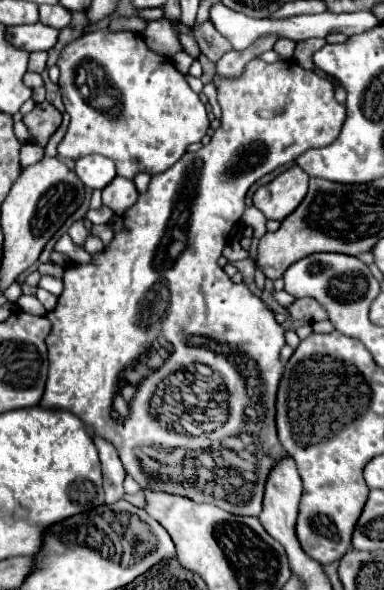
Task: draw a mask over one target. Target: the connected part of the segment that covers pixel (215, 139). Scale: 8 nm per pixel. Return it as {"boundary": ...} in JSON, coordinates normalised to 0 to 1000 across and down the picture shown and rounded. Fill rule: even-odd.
{"boundary":[[[656,100],[630,131],[578,134],[563,127],[557,141],[568,147],[568,175],[578,181],[578,212],[557,222],[547,242],[510,259],[479,259],[474,269],[464,269],[438,290],[396,300],[385,324],[370,327],[354,351],[323,364],[328,388],[302,395],[297,408],[271,419],[271,425],[240,432],[240,449],[188,446],[172,453],[167,493],[151,503],[146,524],[125,531],[125,541],[135,544],[135,561],[120,571],[130,632],[104,690],[182,697],[214,710],[240,737],[286,747],[328,802],[370,829],[474,839],[505,846],[510,853],[557,853],[563,859],[615,873],[672,873],[682,866],[693,812],[708,792],[745,771],[719,734],[719,663],[740,632],[729,592],[745,578],[740,558],[719,547],[714,531],[677,510],[677,503],[651,497],[641,483],[609,483],[563,442],[599,405],[604,385],[625,375],[641,354],[641,324],[693,293],[724,286],[729,280],[760,276],[781,259],[865,242],[901,202],[901,181],[870,168],[870,147],[854,134],[776,114],[766,103],[688,107],[682,100]],[[516,575],[552,578],[536,588],[495,588],[484,581]],[[401,578],[432,578],[443,588],[453,588],[453,595],[411,629],[385,636],[354,656],[333,707],[323,714],[292,714],[292,680],[307,666],[307,639],[328,622],[359,615]],[[641,693],[667,693],[661,700],[672,703],[672,731],[661,741],[677,754],[677,792],[667,792],[667,825],[625,825],[630,839],[599,839],[583,832],[578,842],[568,842],[531,832],[500,832],[500,825],[469,825],[469,819],[451,815],[422,819],[406,808],[380,808],[365,785],[354,785],[349,761],[370,758],[375,751],[490,758],[490,737],[552,737],[573,717],[583,717],[589,731],[609,731],[609,737],[620,737],[646,717]]]}

